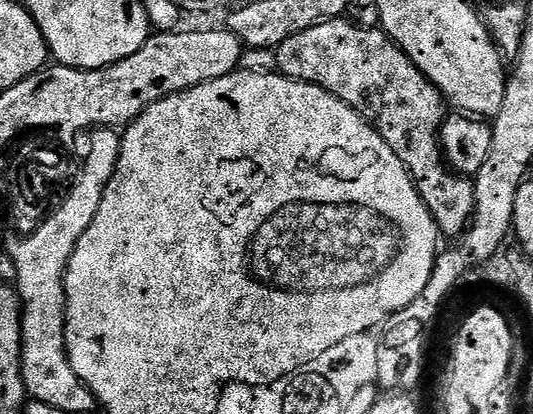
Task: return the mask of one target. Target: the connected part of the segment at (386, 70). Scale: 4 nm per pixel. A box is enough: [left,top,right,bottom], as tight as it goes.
[275,17,475,236]

